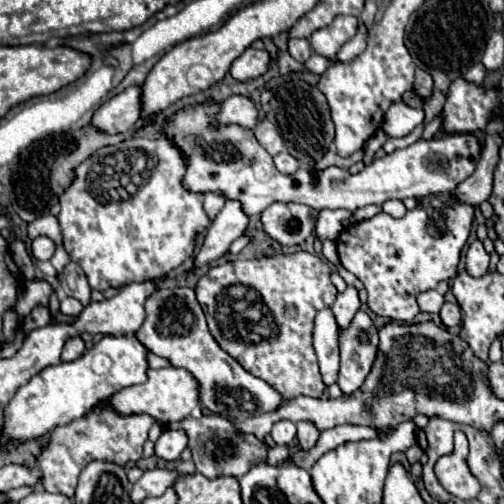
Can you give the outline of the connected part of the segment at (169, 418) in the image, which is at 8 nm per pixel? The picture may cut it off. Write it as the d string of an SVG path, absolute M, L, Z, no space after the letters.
M164 367L164 369L148 369L148 381L142 385L126 387L112 397L104 401L106 407L110 407L118 415L150 415L156 421L162 423L176 423L188 417L194 407L200 405L198 401L198 383L196 379L186 371L186 369L176 369L176 367Z

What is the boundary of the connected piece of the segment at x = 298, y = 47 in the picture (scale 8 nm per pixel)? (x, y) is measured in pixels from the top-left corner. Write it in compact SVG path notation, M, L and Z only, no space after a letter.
M294 37L288 39L288 51L300 63L308 61L310 55L312 55L312 47L310 47L310 41L308 39L294 39Z

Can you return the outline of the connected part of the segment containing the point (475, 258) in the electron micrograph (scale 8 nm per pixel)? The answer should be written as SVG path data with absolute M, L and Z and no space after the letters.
M474 241L470 247L468 247L468 253L466 253L466 269L470 275L474 277L482 277L488 273L488 267L490 267L490 255L486 253L482 241Z

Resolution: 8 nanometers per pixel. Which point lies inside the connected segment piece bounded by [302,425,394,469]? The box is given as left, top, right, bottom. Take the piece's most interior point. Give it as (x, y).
(332, 438)

